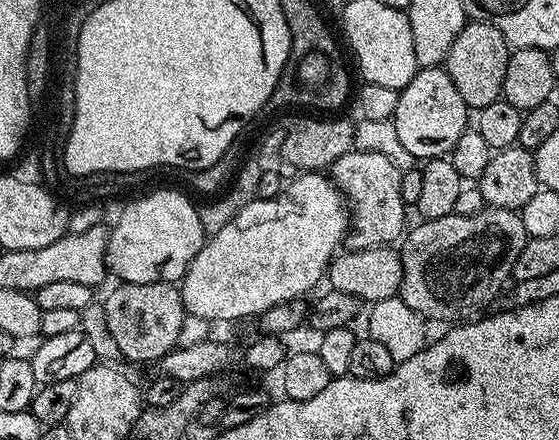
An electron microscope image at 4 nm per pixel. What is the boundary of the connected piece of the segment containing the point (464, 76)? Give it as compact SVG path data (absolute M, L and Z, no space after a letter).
M482 20L467 22L463 30L459 30L459 38L451 42L451 50L443 67L470 110L491 106L491 102L502 99L503 78L507 75L510 51L503 34L499 34L495 26L484 24Z

